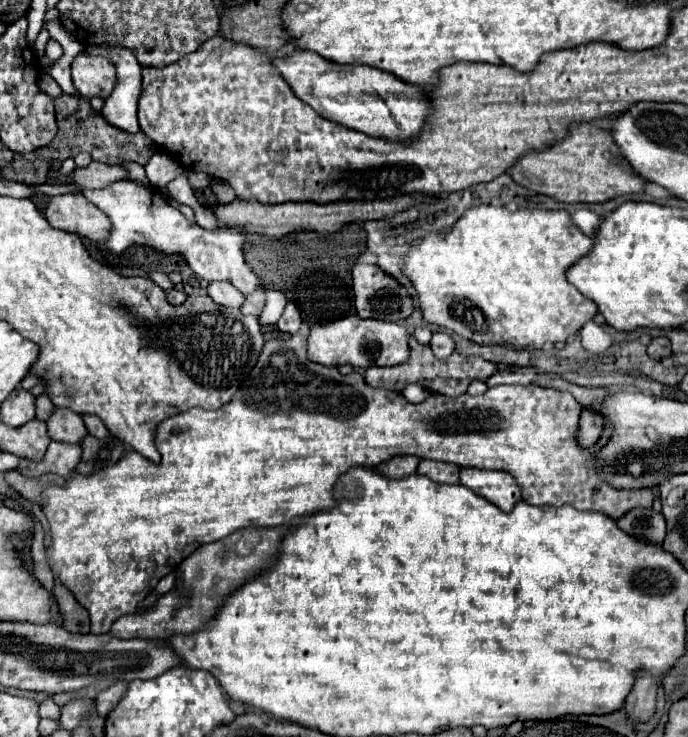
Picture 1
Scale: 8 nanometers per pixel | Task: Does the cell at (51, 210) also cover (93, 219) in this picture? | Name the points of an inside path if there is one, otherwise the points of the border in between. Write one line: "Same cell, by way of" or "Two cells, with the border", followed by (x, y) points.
Same cell, by way of (56, 216)

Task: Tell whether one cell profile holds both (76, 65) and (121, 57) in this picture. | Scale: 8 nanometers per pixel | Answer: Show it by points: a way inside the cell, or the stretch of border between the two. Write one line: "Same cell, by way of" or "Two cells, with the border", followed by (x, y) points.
Two cells, with the border (85, 50), (92, 55), (104, 56), (115, 65), (115, 87), (108, 93), (108, 98), (103, 100)

